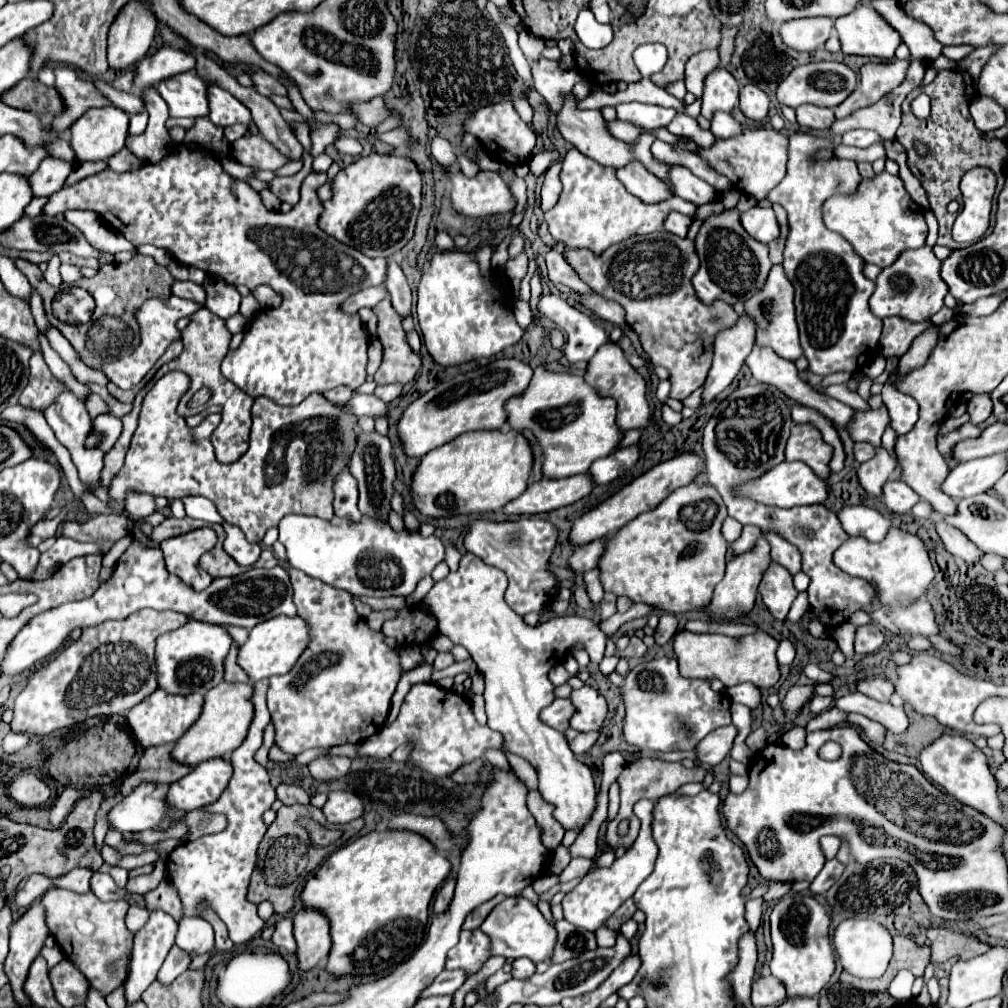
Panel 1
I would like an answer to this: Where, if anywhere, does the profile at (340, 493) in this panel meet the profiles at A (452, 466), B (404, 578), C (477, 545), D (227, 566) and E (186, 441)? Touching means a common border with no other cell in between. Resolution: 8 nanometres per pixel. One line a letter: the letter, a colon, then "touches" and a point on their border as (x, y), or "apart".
A: apart
B: touches (349, 519)
C: apart
D: apart
E: touches (332, 490)

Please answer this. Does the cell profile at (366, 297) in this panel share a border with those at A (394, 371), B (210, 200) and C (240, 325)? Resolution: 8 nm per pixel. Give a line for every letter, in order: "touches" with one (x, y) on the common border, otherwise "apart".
A: touches (379, 302)
B: touches (355, 293)
C: apart

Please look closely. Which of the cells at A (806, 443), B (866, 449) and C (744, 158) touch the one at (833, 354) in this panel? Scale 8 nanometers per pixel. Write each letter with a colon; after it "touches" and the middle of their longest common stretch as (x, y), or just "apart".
A: apart
B: apart
C: touches (786, 167)

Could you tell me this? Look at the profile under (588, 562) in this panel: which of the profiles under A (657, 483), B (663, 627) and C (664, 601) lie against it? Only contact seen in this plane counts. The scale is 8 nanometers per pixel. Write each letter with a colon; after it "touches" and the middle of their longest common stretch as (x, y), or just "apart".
A: touches (590, 541)
B: apart
C: touches (602, 553)

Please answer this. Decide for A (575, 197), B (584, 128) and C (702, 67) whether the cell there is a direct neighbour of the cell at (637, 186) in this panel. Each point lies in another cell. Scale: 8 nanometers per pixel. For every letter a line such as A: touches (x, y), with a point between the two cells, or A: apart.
A: touches (632, 193)
B: touches (646, 168)
C: apart

